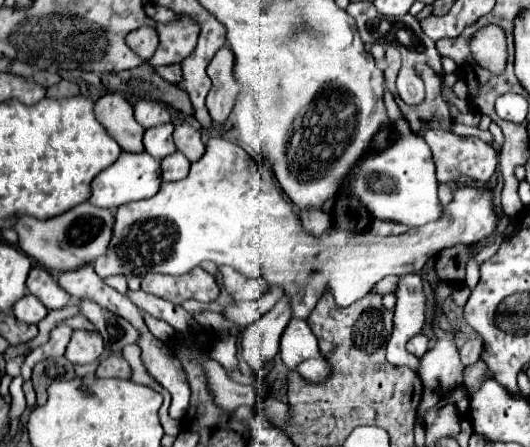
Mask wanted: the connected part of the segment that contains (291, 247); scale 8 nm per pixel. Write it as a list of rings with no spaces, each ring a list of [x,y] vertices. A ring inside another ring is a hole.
[[[213,137],[207,143],[205,155],[191,165],[191,171],[185,179],[163,183],[155,197],[127,203],[117,209],[109,253],[105,257],[99,257],[93,267],[99,277],[119,273],[125,277],[145,273],[183,275],[189,273],[189,269],[197,267],[201,261],[213,261],[215,265],[229,265],[245,277],[265,279],[269,285],[281,285],[289,295],[293,317],[307,319],[315,303],[321,299],[321,293],[329,291],[339,307],[349,307],[357,299],[365,297],[371,287],[383,277],[419,273],[425,267],[427,259],[433,259],[433,255],[437,255],[439,251],[455,245],[475,245],[479,239],[495,235],[495,225],[497,215],[493,211],[491,191],[457,187],[453,201],[447,205],[447,217],[441,217],[441,221],[417,229],[407,229],[407,233],[403,235],[379,237],[365,231],[335,229],[331,225],[321,237],[313,237],[303,229],[295,205],[281,193],[273,173],[263,167],[261,175],[259,165],[239,145],[233,145],[223,137]]]

